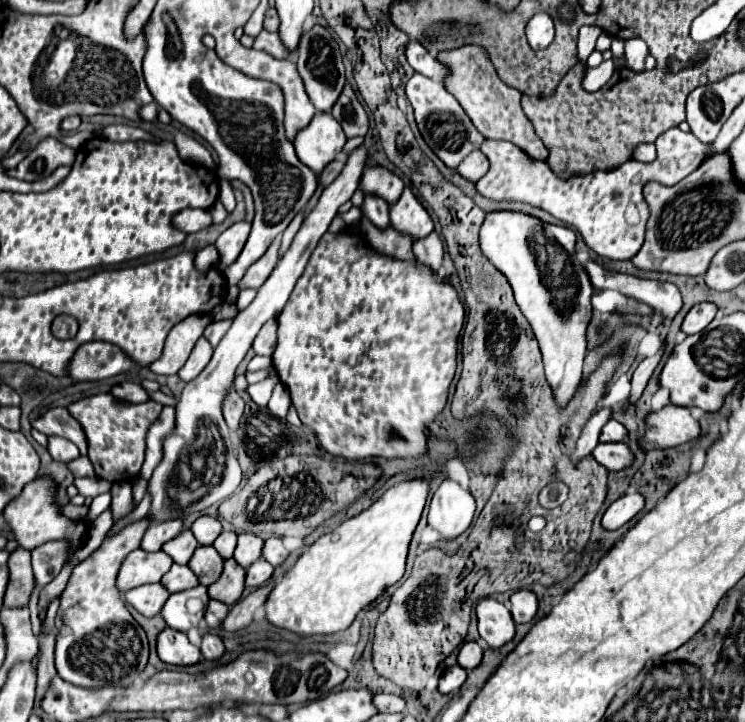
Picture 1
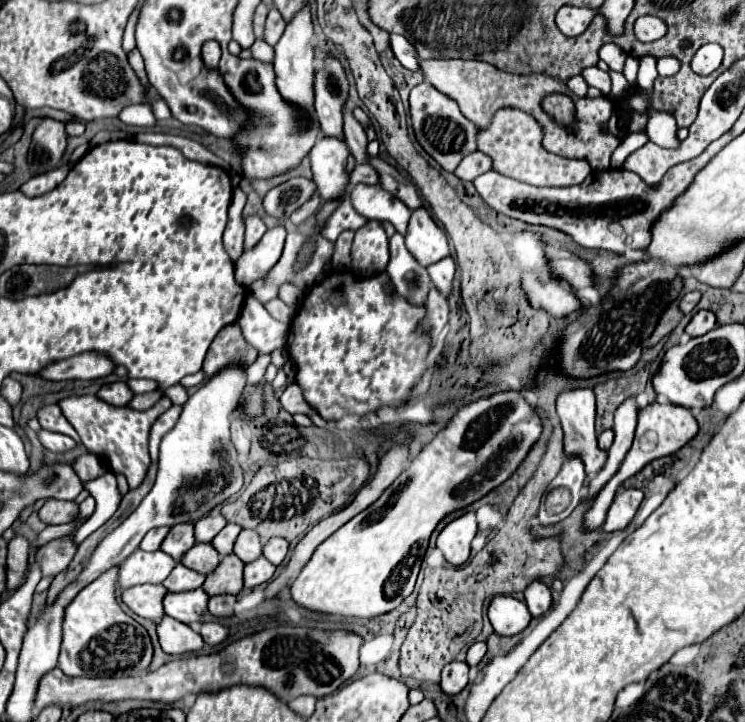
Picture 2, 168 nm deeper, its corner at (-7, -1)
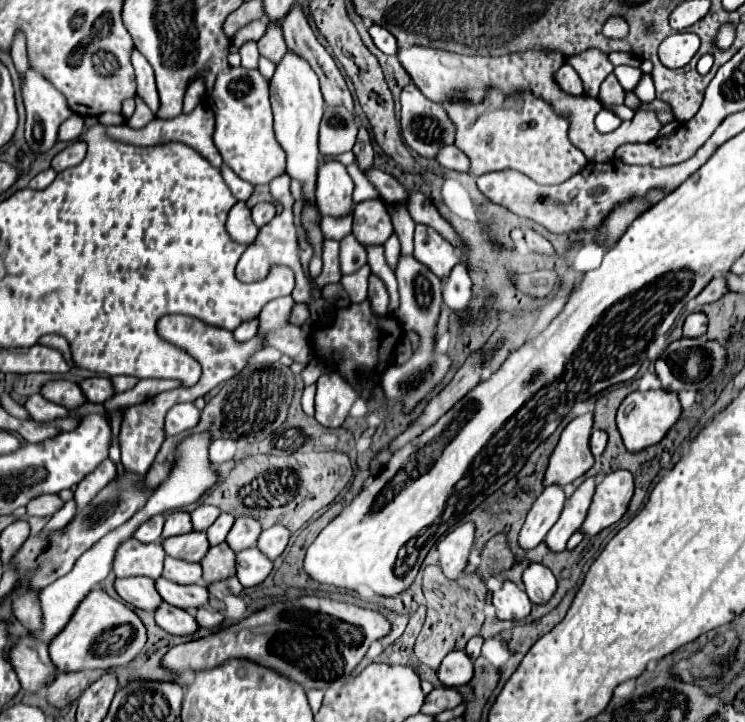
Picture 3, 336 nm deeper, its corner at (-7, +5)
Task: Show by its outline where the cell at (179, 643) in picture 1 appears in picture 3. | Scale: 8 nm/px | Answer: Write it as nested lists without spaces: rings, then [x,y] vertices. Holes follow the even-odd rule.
[[[162,602],[156,612],[156,624],[160,628],[164,628],[166,632],[174,634],[174,636],[184,636],[184,634],[194,634],[198,630],[198,624],[196,624],[196,618],[188,612],[188,610],[182,610],[182,608],[176,608],[168,602]]]

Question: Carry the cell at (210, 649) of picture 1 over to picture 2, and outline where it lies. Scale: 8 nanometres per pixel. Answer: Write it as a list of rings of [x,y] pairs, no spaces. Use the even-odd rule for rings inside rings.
[[[208,622],[208,624],[202,624],[202,628],[200,628],[200,636],[204,638],[206,644],[210,644],[210,646],[218,646],[218,644],[222,644],[222,642],[226,640],[228,630],[226,630],[224,626],[220,626],[218,622]]]

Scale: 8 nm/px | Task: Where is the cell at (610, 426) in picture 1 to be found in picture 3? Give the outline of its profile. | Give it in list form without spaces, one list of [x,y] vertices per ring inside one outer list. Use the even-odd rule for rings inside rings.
[[[594,430],[592,436],[590,436],[590,450],[594,456],[600,456],[606,448],[606,442],[608,442],[608,434],[604,430]]]

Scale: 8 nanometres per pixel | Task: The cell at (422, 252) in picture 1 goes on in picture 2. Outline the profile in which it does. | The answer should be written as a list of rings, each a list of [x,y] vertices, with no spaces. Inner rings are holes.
[[[448,256],[448,258],[442,258],[440,262],[434,262],[432,266],[428,266],[428,274],[432,278],[432,284],[444,294],[448,296],[450,292],[450,286],[452,286],[452,280],[454,280],[454,260]]]

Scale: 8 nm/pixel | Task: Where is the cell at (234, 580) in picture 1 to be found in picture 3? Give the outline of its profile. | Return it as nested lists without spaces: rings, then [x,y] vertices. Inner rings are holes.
[[[226,542],[218,546],[210,546],[208,554],[200,564],[204,570],[202,578],[206,580],[206,584],[212,584],[216,580],[224,580],[236,574],[236,554]]]

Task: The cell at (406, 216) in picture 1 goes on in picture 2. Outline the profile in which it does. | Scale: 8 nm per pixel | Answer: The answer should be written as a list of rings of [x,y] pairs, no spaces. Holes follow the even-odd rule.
[[[424,208],[412,210],[406,232],[406,248],[422,266],[430,266],[450,254],[444,230],[436,226]]]

